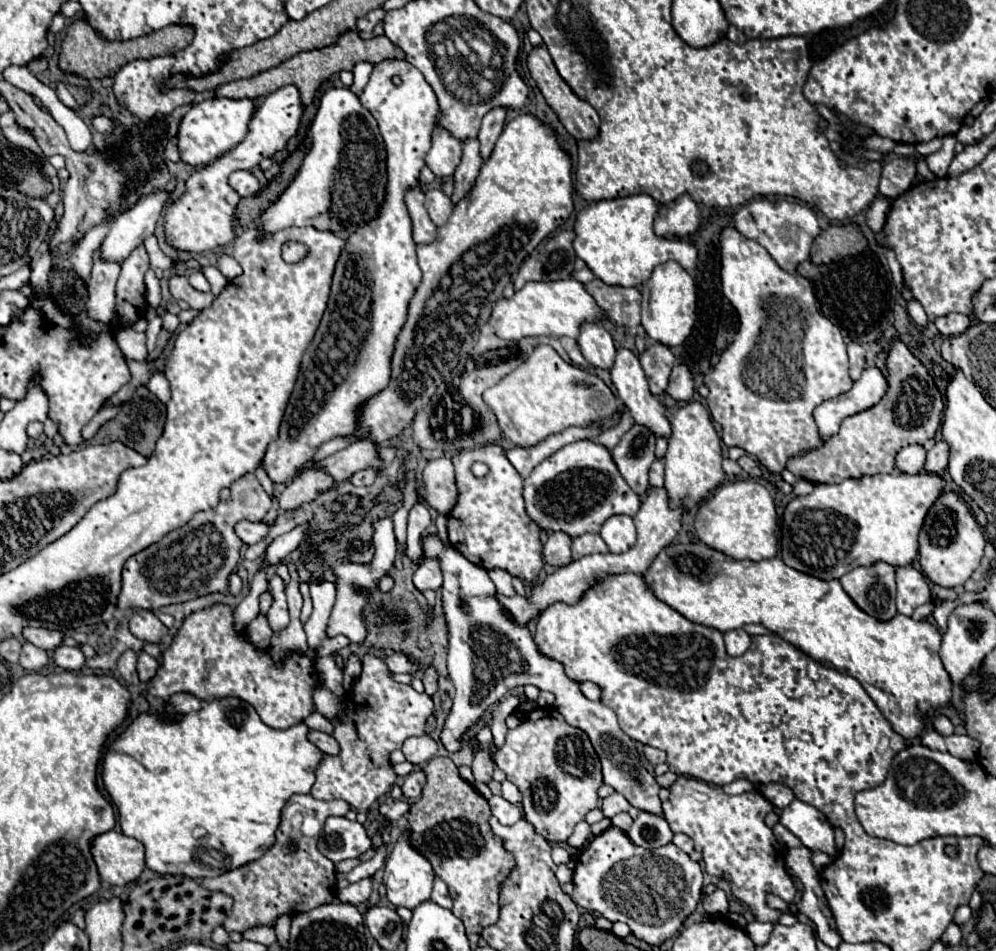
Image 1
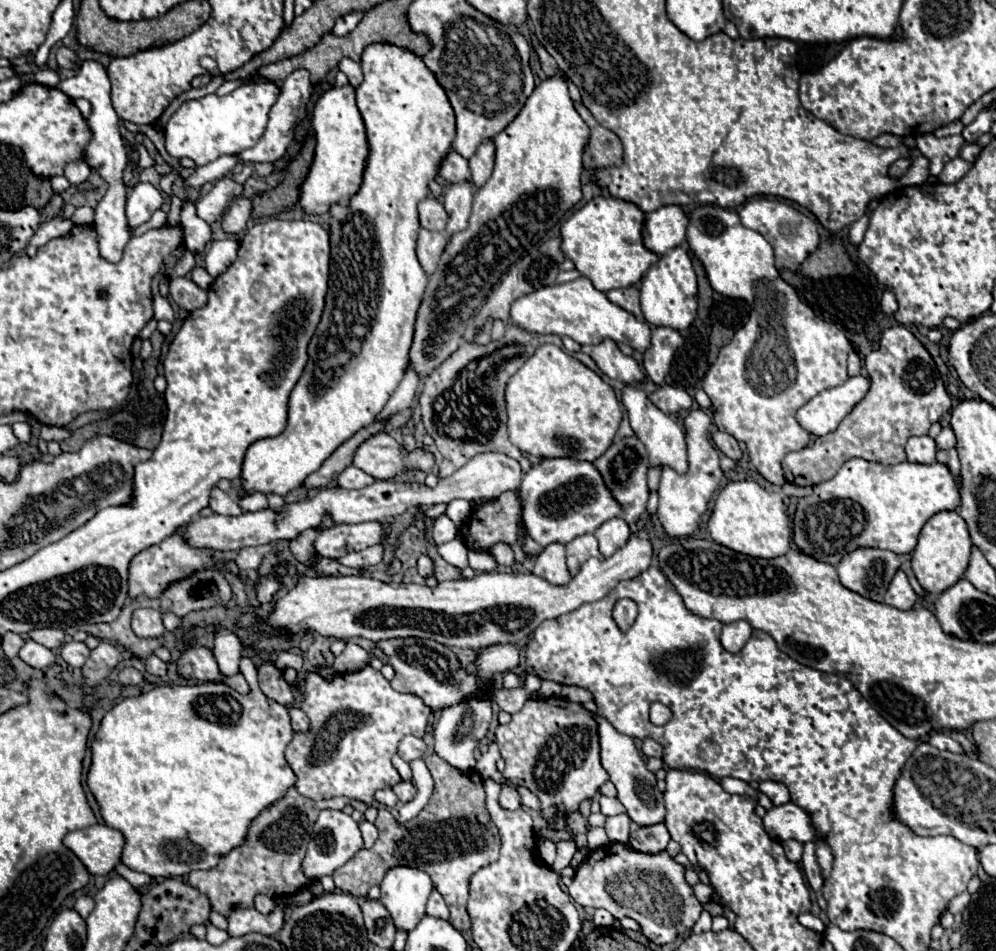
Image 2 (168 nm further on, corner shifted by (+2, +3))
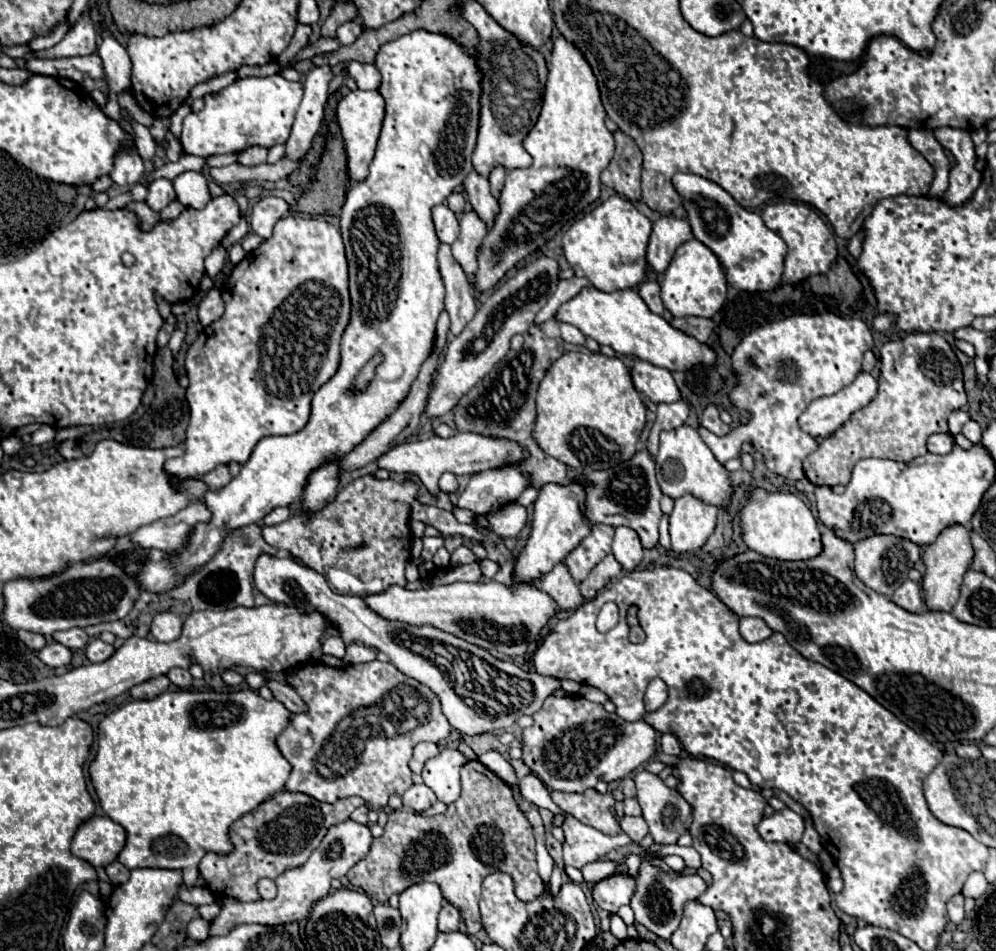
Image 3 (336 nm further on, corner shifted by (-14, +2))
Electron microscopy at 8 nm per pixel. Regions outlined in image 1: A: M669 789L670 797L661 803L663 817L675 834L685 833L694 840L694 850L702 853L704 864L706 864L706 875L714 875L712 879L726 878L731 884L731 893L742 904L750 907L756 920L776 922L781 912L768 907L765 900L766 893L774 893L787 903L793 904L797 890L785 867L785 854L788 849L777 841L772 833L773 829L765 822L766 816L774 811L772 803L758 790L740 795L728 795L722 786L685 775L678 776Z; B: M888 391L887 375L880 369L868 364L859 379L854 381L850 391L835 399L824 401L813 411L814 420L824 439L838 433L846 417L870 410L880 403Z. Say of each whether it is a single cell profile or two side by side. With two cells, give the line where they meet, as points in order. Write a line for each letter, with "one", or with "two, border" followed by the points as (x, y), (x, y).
A: one
B: one

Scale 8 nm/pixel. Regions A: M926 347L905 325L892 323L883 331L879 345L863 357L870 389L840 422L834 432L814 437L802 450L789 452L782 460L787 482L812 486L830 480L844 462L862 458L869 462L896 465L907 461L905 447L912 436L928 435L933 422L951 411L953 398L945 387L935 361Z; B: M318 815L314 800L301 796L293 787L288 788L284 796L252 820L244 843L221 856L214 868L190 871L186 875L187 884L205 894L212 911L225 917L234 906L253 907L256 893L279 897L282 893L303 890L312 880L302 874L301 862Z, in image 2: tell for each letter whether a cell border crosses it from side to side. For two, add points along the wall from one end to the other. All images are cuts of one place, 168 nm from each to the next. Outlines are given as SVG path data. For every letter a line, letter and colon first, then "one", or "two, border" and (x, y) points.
A: one
B: one

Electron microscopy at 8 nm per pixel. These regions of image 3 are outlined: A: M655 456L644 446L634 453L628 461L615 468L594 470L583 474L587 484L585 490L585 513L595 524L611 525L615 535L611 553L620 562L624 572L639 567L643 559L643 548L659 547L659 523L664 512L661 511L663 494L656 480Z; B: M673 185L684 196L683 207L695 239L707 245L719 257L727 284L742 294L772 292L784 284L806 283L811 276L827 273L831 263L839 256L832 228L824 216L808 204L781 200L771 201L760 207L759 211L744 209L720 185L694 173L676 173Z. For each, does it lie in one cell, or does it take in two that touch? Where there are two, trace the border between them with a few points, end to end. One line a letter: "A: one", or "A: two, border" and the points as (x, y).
A: two, border (615, 528), (618, 525), (630, 527), (639, 537), (640, 544), (643, 547)
B: two, border (759, 210), (761, 220), (786, 245), (783, 272), (780, 279), (781, 284)

